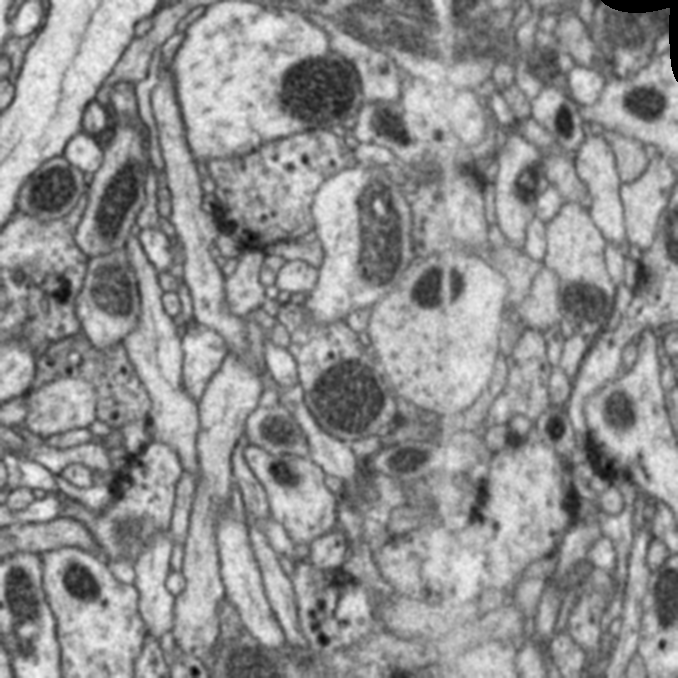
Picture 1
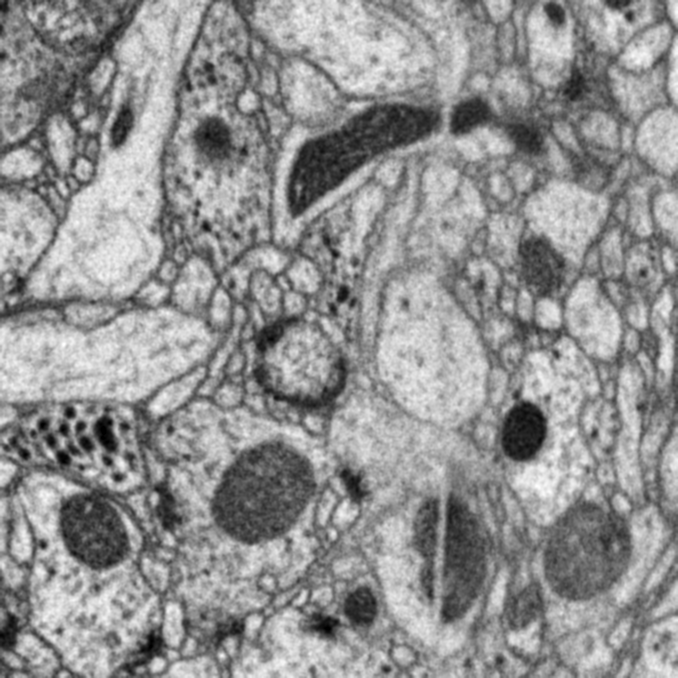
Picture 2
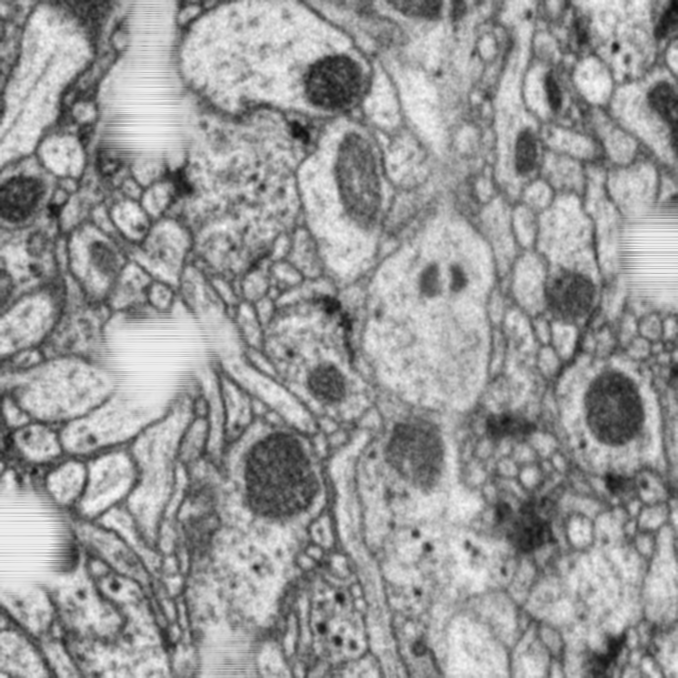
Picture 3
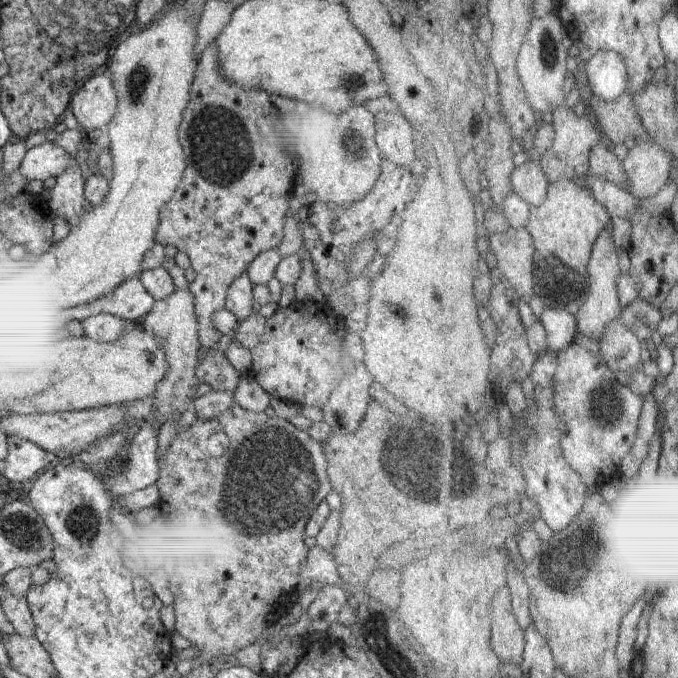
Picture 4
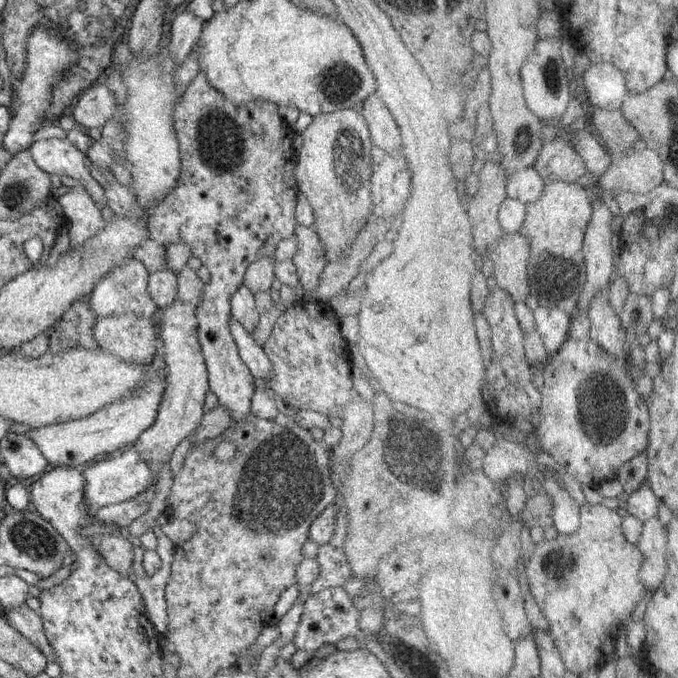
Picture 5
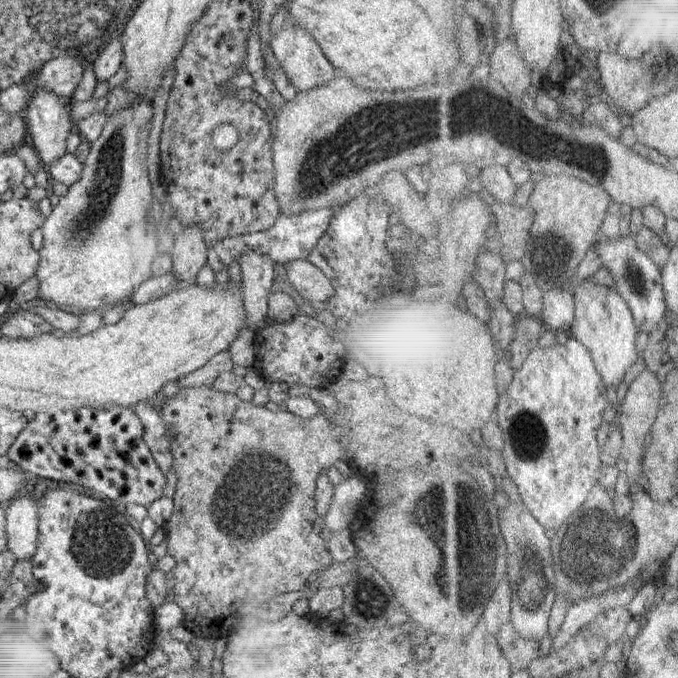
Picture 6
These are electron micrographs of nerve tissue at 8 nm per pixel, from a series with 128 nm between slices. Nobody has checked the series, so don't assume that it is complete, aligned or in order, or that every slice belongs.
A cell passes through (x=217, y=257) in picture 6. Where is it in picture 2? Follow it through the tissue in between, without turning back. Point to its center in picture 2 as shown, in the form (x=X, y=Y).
(x=236, y=280)

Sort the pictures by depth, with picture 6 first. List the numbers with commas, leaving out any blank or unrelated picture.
6, 2, 4, 5, 3, 1

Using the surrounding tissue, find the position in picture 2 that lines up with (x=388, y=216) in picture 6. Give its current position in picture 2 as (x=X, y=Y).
(x=383, y=207)

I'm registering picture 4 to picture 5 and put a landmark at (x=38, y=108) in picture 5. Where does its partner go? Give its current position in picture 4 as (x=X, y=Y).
(x=36, y=107)

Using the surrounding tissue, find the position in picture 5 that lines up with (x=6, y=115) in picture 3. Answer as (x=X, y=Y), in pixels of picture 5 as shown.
(x=8, y=115)

